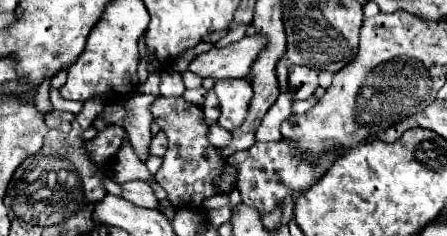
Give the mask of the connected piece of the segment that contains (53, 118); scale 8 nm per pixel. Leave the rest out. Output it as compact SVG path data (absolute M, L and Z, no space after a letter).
M52 110L52 112L48 112L48 114L46 114L44 122L46 122L46 126L48 126L48 128L58 128L58 126L60 126L60 122L64 122L64 120L72 122L74 118L76 118L76 114L72 114L72 112L60 112L60 110Z

